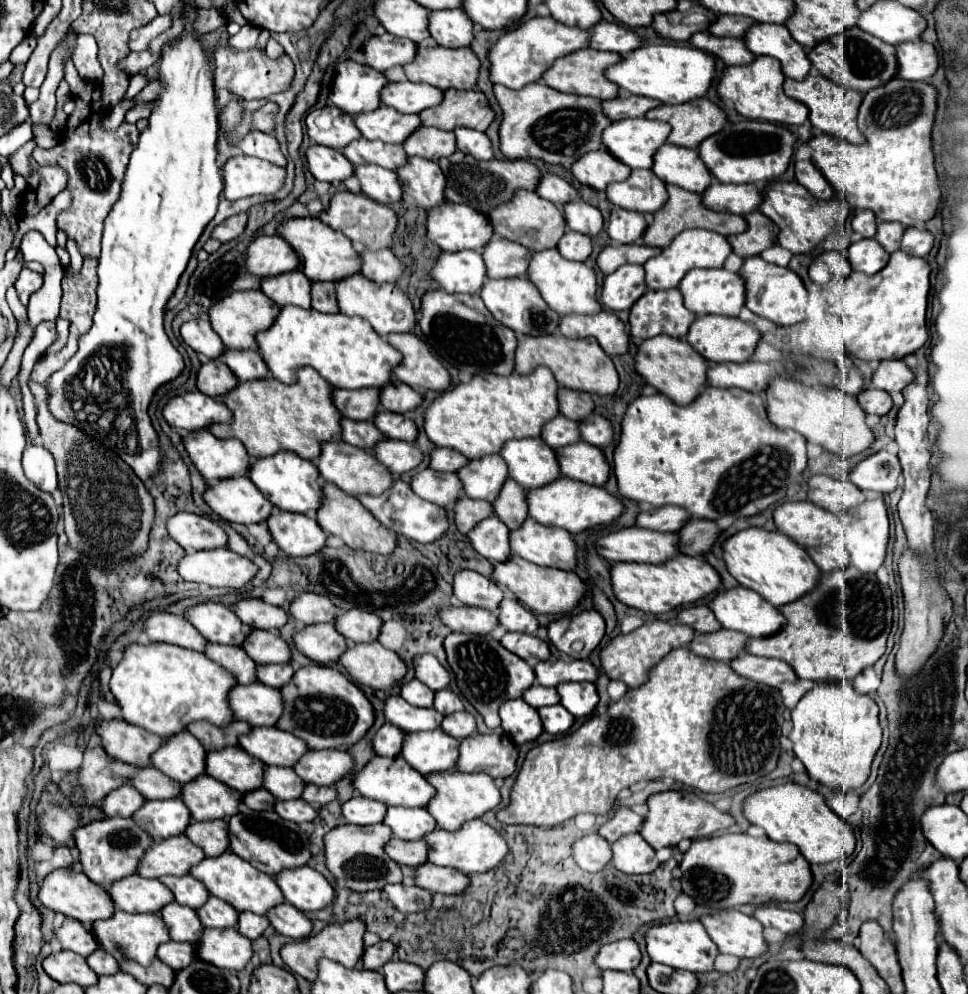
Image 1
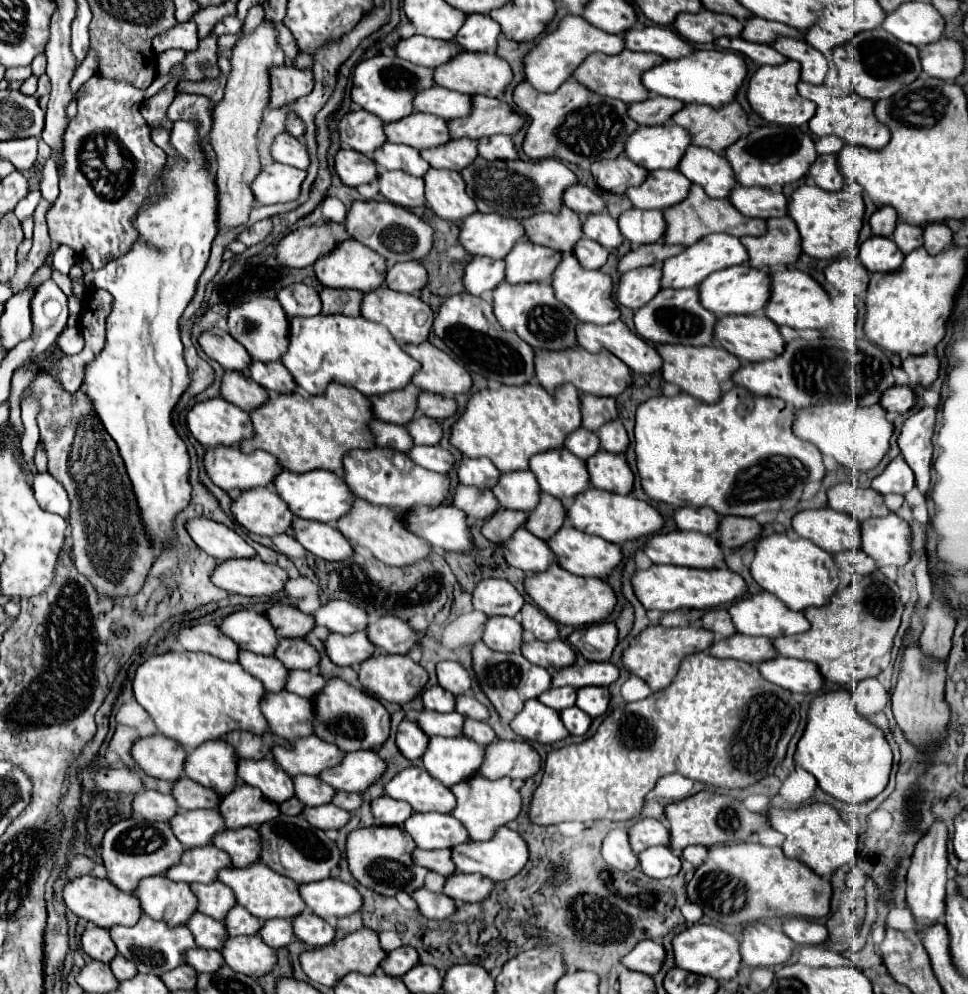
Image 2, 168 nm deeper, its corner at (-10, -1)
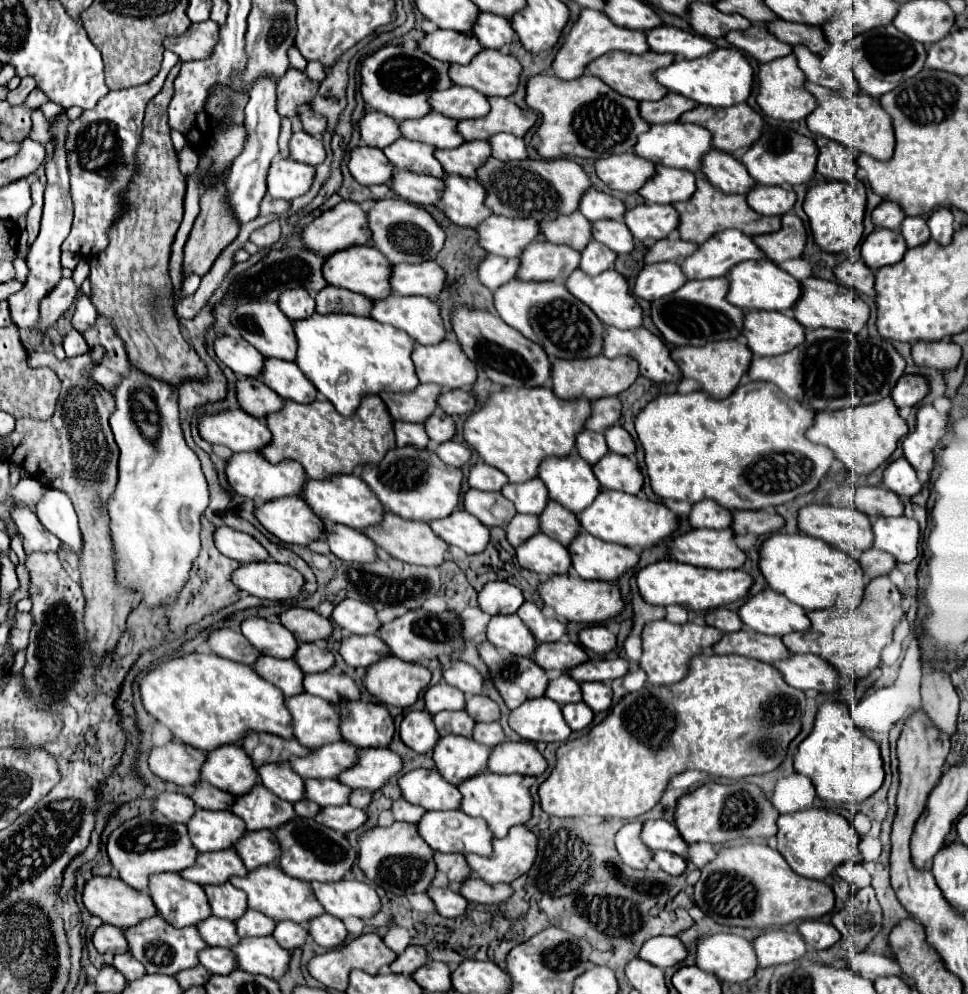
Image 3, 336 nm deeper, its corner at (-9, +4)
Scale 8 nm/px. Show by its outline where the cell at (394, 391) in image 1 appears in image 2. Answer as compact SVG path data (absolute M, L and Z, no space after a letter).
M422 393L418 397L418 413L434 417L434 419L448 419L456 413L458 405L452 397L444 395L432 395L432 393Z

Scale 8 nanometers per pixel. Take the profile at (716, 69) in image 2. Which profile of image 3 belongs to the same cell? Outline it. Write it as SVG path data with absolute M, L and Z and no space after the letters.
M717 48L695 60L675 60L673 64L653 72L653 78L671 92L683 94L697 104L727 108L745 102L753 86L753 68L737 48Z

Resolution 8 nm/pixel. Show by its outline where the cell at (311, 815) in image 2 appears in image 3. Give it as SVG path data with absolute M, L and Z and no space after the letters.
M349 804L325 806L319 810L315 820L319 820L319 824L323 824L327 828L349 832L349 830L357 830L367 820L367 814L365 814L365 810L359 810Z

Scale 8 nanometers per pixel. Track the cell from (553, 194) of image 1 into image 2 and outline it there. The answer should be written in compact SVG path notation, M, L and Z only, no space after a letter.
M572 185L564 193L564 205L576 211L578 215L592 215L606 211L606 203L598 193L588 189L586 185Z

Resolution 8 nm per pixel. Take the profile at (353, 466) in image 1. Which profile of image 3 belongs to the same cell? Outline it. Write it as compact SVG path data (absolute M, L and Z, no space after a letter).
M411 446L393 448L385 454L385 476L381 474L377 464L361 466L361 480L367 482L371 492L379 498L387 512L393 512L407 520L437 520L449 516L457 504L461 494L461 470L443 464L429 448L415 450Z

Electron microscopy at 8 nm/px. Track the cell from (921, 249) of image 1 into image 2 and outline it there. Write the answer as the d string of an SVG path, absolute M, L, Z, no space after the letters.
M932 223L924 229L924 247L930 255L944 251L952 243L952 231L946 223Z

